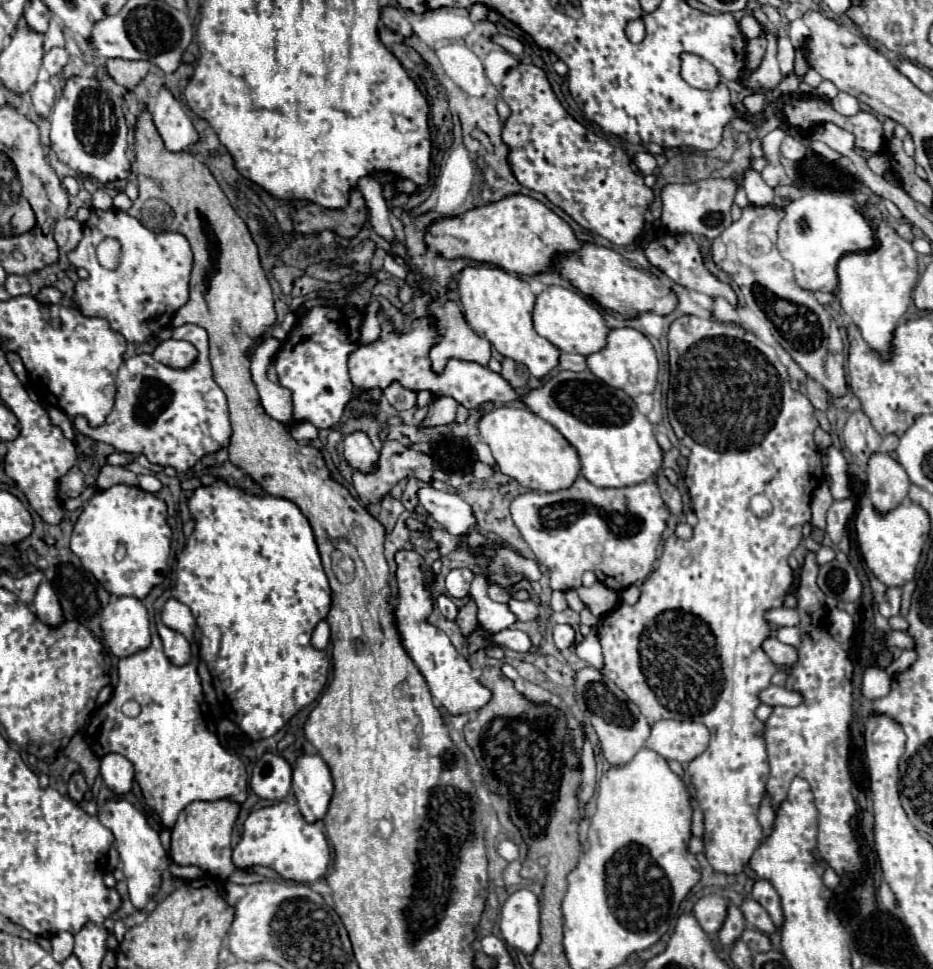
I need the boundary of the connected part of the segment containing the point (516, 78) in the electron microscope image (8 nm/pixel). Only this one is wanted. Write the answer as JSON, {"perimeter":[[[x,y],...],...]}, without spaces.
{"perimeter":[[[517,65],[513,67],[501,85],[503,101],[509,105],[511,115],[503,127],[503,143],[509,147],[509,167],[515,179],[537,193],[543,193],[553,205],[561,207],[569,217],[573,217],[581,227],[605,237],[615,245],[631,245],[645,225],[645,213],[649,211],[655,193],[643,183],[643,175],[633,171],[631,157],[621,147],[613,147],[607,139],[587,133],[587,129],[577,123],[559,103],[557,95],[547,81],[543,69],[535,65]]]}

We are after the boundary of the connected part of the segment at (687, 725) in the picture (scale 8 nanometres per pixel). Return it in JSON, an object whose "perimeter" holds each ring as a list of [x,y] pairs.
{"perimeter":[[[667,719],[657,721],[651,727],[651,735],[645,747],[659,753],[665,759],[689,763],[707,749],[707,743],[709,731],[701,723]]]}

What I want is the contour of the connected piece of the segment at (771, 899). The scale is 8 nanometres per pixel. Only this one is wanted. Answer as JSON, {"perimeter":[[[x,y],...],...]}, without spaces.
{"perimeter":[[[765,879],[755,881],[753,891],[751,891],[751,897],[753,897],[755,901],[759,901],[759,903],[767,909],[767,913],[771,915],[773,923],[775,923],[777,927],[781,927],[781,923],[783,923],[781,901],[779,901],[779,895],[777,895],[777,891],[773,889],[773,885],[771,885],[769,881],[765,881]]]}

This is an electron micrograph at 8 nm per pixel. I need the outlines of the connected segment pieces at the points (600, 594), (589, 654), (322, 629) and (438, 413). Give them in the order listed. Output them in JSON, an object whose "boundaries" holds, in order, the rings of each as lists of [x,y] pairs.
{"boundaries":[[[[595,581],[591,587],[579,587],[577,593],[595,617],[601,617],[601,615],[613,611],[617,607],[619,599],[621,599],[617,591],[611,591],[609,587],[603,587],[603,583],[599,583],[599,581]]],[[[591,631],[591,635],[587,635],[587,637],[583,637],[583,641],[575,645],[575,649],[577,649],[577,655],[579,655],[583,661],[587,661],[591,667],[595,667],[595,669],[599,669],[599,671],[603,669],[601,645],[599,645],[599,637],[597,637],[595,631]]],[[[321,621],[315,631],[313,631],[313,639],[311,639],[311,645],[315,649],[325,649],[329,643],[329,625],[325,621]]],[[[433,395],[427,407],[429,407],[429,413],[423,419],[423,423],[425,425],[445,425],[445,423],[455,421],[459,403],[455,403],[455,399],[451,399],[449,395]]]]}

